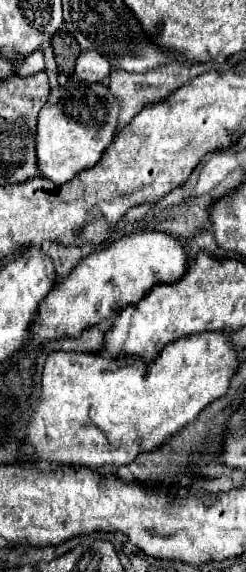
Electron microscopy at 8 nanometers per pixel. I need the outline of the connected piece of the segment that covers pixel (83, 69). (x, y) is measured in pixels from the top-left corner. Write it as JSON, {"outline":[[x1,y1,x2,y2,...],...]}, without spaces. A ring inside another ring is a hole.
{"outline":[[82,52,76,60,76,76,82,82,102,82,110,74,108,60,96,52]]}

